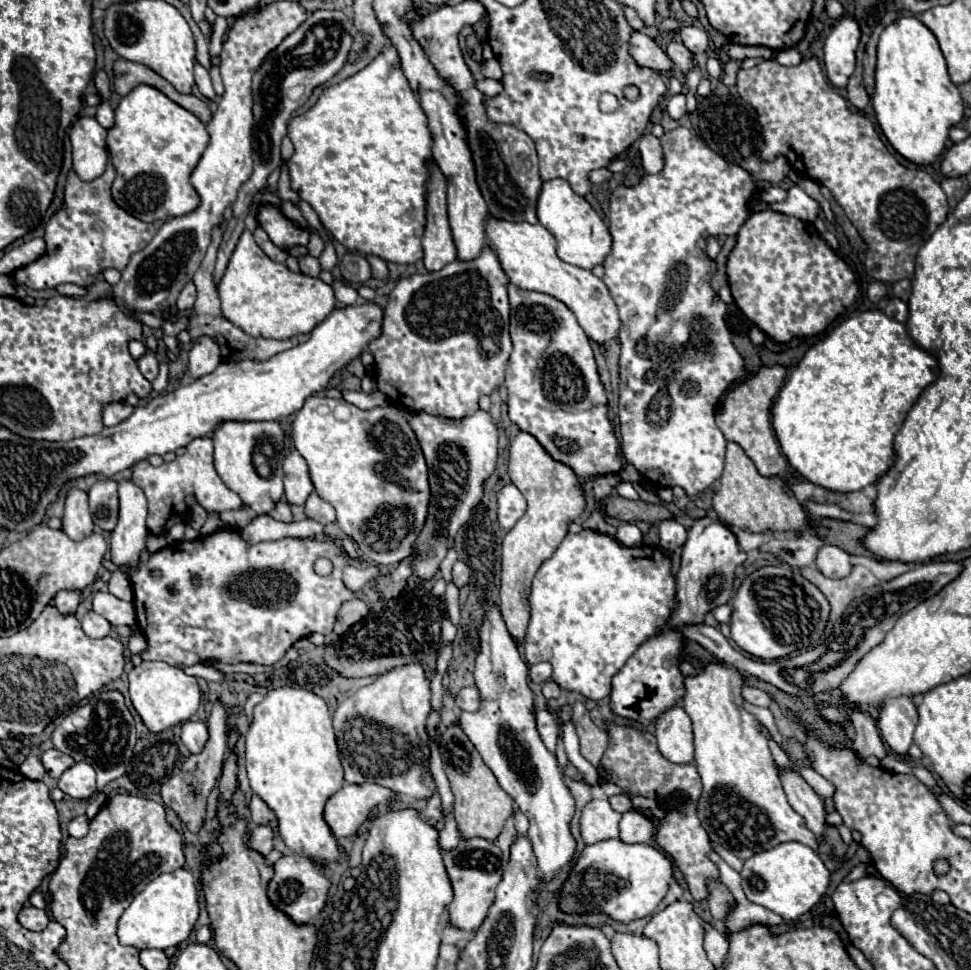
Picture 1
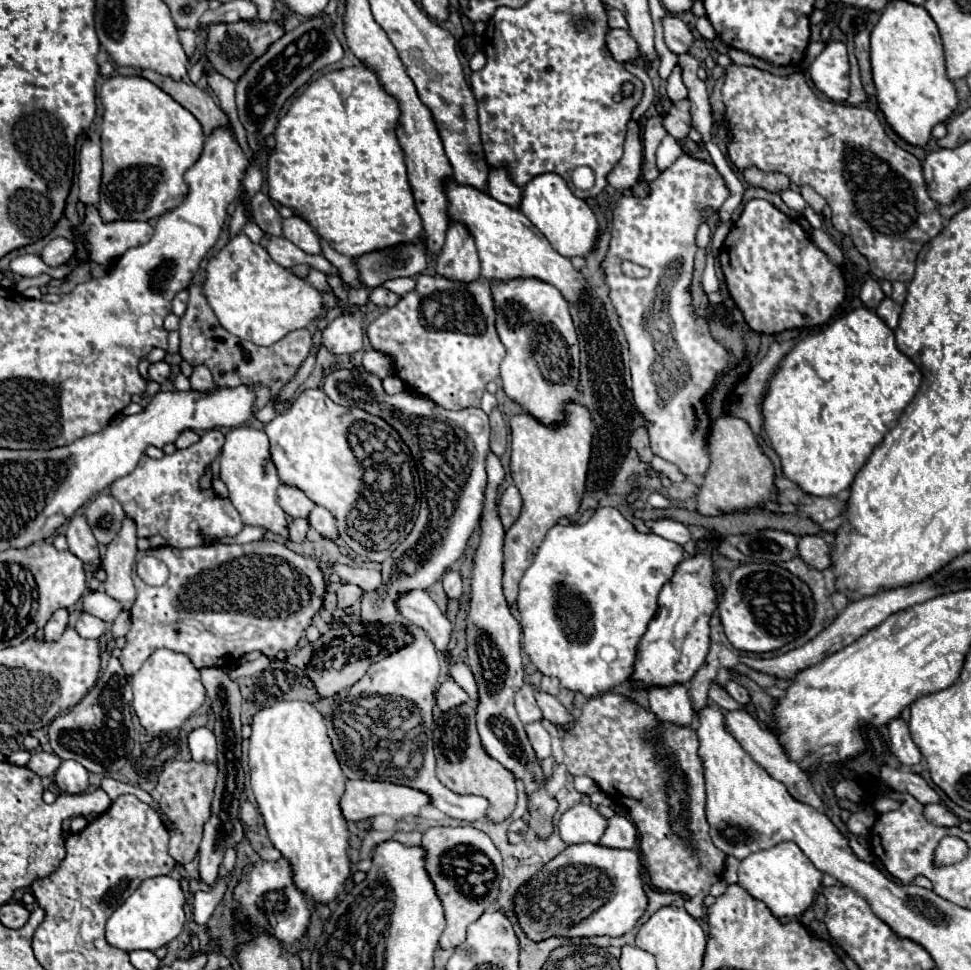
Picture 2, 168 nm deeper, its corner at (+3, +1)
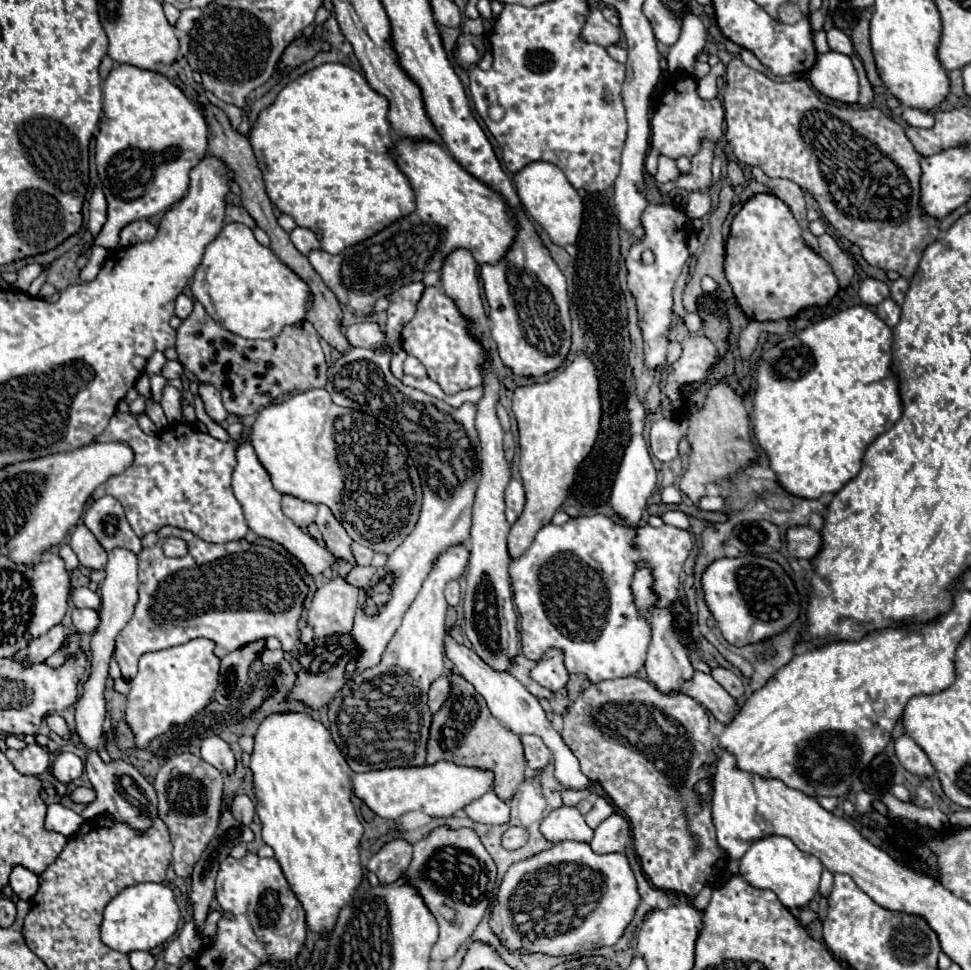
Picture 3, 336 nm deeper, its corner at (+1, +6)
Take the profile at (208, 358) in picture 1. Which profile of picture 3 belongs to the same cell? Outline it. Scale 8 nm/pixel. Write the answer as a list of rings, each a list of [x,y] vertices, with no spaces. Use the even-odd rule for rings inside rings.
[[[201,384],[199,386],[199,396],[205,404],[205,410],[209,414],[209,418],[217,424],[221,424],[229,414],[227,410],[223,408],[223,402],[221,402],[221,394],[215,390],[215,388],[209,388],[209,384]]]

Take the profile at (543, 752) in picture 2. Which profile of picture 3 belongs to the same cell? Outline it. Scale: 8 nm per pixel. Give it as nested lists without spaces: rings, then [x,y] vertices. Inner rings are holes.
[[[521,736],[521,744],[525,750],[527,766],[533,770],[543,770],[551,762],[551,752],[545,748],[543,740],[539,736]]]

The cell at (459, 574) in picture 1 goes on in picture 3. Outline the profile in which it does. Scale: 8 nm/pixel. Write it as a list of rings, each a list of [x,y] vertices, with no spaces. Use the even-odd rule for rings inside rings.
[[[451,580],[445,588],[445,598],[447,598],[447,604],[449,606],[457,606],[459,604],[459,582],[457,580]]]

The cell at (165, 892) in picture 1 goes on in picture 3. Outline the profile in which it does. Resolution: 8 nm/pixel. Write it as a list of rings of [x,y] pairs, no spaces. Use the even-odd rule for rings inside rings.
[[[135,884],[119,892],[103,912],[101,942],[117,952],[129,954],[133,950],[151,950],[167,942],[179,924],[179,908],[173,890],[167,884]]]

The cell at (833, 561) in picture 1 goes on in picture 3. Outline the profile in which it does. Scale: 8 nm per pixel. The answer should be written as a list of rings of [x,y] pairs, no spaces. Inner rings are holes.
[[[793,526],[787,530],[787,550],[793,558],[811,560],[821,548],[821,534],[809,526]]]

